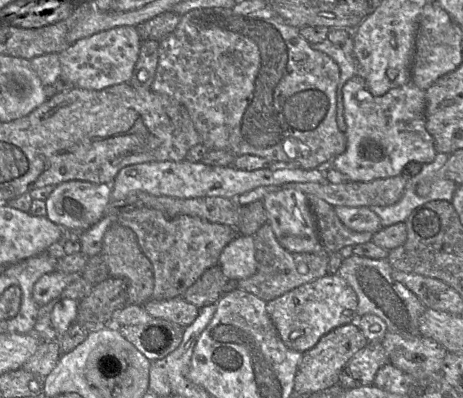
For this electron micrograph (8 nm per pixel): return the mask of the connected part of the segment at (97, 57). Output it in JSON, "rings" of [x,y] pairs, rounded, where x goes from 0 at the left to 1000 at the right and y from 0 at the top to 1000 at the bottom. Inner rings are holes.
{"rings":[[[253,65],[171,98],[127,133],[132,188],[145,193],[162,221],[218,226],[244,214],[276,209],[298,151],[305,101],[292,65]]]}

